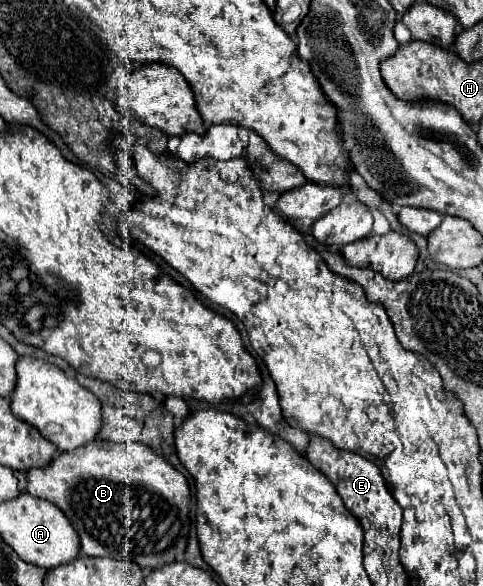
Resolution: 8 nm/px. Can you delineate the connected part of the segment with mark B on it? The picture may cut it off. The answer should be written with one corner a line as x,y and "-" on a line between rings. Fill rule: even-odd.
94,440
88,446
64,452
44,470
32,468
28,474
28,494
56,504
72,522
80,536
80,548
86,556
108,556
134,560
140,568
158,570
184,558
190,534
190,486
164,456
158,456
146,444
118,444

